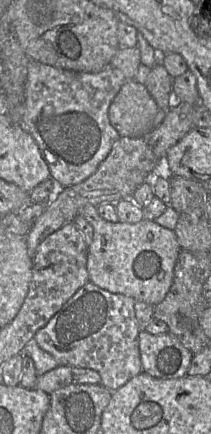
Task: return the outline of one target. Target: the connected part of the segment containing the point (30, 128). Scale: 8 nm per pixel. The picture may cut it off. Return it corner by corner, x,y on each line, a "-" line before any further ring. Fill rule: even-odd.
29,61
25,83
24,115
20,127
28,132
37,143
48,165
50,179
57,180
63,187
78,184
91,176
107,157
112,145
120,137
110,123
108,110
125,81
122,71
111,64
100,72
88,73
64,70

